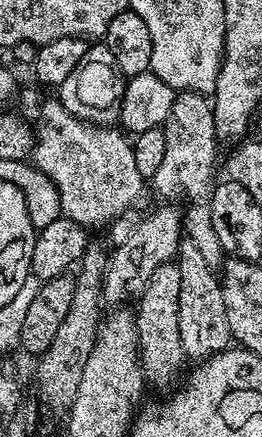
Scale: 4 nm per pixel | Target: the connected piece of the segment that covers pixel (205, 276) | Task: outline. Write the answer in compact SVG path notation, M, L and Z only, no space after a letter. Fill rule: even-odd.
M185 239L182 244L182 290L178 290L178 330L180 331L180 344L184 348L185 357L199 362L208 357L225 352L233 343L230 322L226 322L226 302L224 290L220 287L220 276L202 258L194 242Z

